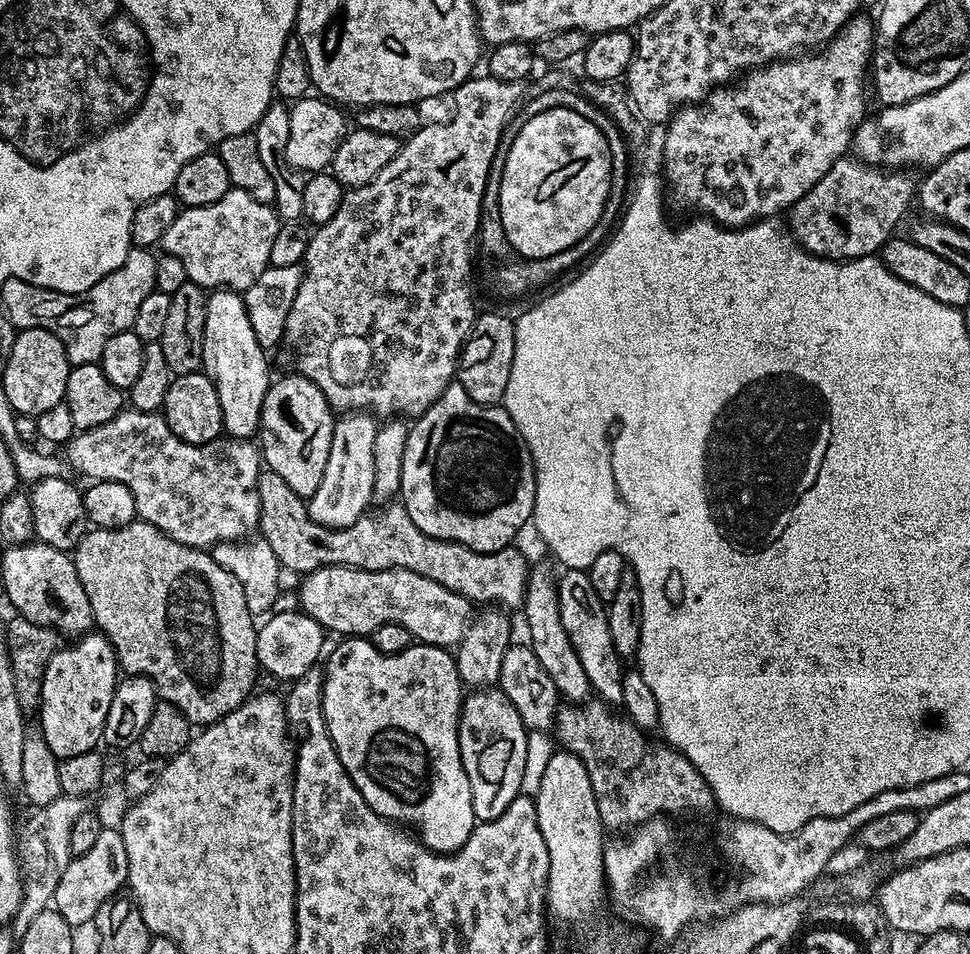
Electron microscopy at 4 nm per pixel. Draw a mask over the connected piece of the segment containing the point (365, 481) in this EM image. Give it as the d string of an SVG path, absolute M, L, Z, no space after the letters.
M364 410L341 415L333 423L326 474L322 474L318 490L314 490L314 494L306 500L308 513L310 518L314 518L314 522L327 528L345 528L354 526L354 522L358 522L358 518L369 511L373 503L374 434L377 427L377 421Z

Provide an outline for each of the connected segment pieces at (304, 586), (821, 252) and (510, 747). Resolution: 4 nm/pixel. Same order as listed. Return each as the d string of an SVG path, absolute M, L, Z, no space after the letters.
M331 564L329 568L317 568L316 571L307 573L301 580L304 581L300 584L299 611L314 618L329 633L341 632L339 635L344 638L368 638L378 630L378 626L397 624L410 630L413 641L452 650L459 644L474 619L473 601L467 600L454 590L446 590L446 586L422 574L414 574L414 570L387 568L371 572L365 568L343 568L340 564Z
M841 158L838 162L834 162L834 166L830 166L830 170L826 170L826 174L823 176L811 190L806 193L802 198L798 198L798 202L792 205L790 209L790 215L792 215L792 224L790 223L790 231L792 237L795 238L797 244L800 247L807 250L810 254L815 256L821 256L823 260L857 260L863 256L876 256L880 249L883 248L884 243L893 239L894 233L892 232L896 228L896 223L903 218L908 212L908 207L913 207L914 197L918 192L918 184L914 179L912 181L913 173L908 170L893 170L891 168L881 168L878 164L867 164L865 160L859 158Z
M499 687L472 690L463 697L460 706L460 753L462 766L466 770L466 778L470 778L470 798L474 806L477 821L498 818L514 802L514 798L521 795L522 770L526 770L526 742L529 729L525 728L518 710L506 698L506 694Z

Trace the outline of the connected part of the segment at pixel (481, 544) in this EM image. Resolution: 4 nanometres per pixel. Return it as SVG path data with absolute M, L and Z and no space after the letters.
M453 382L421 416L415 417L406 438L406 454L402 454L402 482L400 483L399 499L403 503L406 514L410 514L410 522L414 522L414 526L418 526L418 530L422 530L422 534L432 536L435 540L449 540L455 544L461 544L475 552L497 552L509 547L515 541L512 539L519 534L520 527L531 521L535 497L536 468L532 465L532 455L518 430L516 421L510 418L510 414L503 407L474 402L474 398L470 398L470 394L466 394L466 390L462 390L460 383Z

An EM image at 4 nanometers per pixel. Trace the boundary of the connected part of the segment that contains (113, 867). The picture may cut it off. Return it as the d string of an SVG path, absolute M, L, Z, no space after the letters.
M106 826L102 834L98 834L94 846L90 846L86 854L73 856L66 870L62 870L62 878L59 879L57 889L54 890L52 904L56 912L62 914L62 918L66 918L68 924L91 925L96 919L102 902L112 899L127 885L127 882L126 842L122 842L119 827Z

